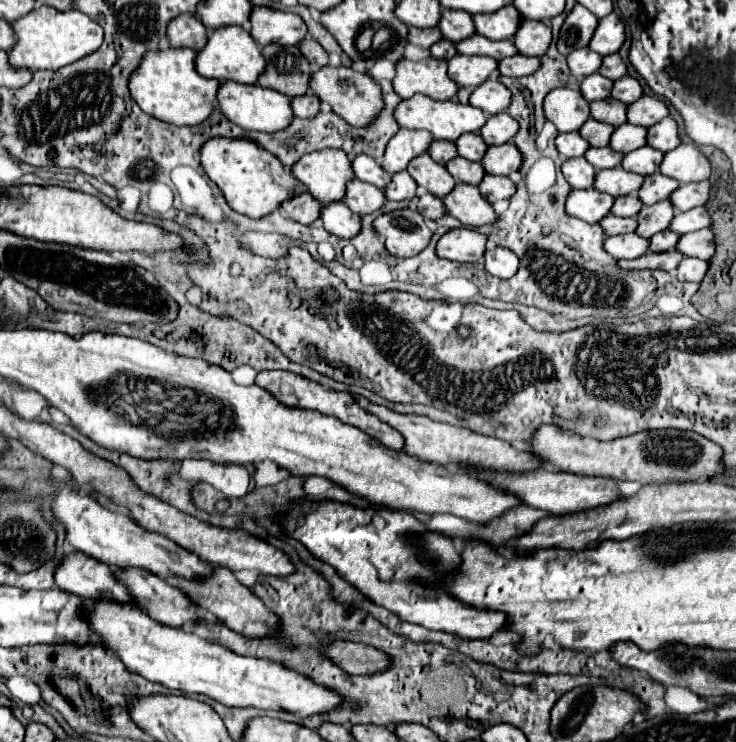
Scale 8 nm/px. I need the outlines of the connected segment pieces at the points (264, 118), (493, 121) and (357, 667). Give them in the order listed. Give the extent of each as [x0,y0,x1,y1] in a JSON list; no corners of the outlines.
[[218,80,294,132],[480,112,518,146],[326,642,388,674]]

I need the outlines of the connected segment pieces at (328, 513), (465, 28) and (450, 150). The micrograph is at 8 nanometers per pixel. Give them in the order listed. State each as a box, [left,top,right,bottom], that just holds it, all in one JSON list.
[[278,500,506,638],[438,10,474,42],[430,140,458,164]]

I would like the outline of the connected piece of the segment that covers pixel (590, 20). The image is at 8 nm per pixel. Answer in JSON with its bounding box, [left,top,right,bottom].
[556,4,598,56]

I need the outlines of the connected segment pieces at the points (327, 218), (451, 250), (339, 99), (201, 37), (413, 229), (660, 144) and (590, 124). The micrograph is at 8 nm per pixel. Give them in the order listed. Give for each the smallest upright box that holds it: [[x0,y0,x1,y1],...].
[[320,200,360,238],[436,228,486,262],[310,66,382,126],[166,14,208,50],[374,208,432,258],[646,116,680,152],[578,118,614,146]]

